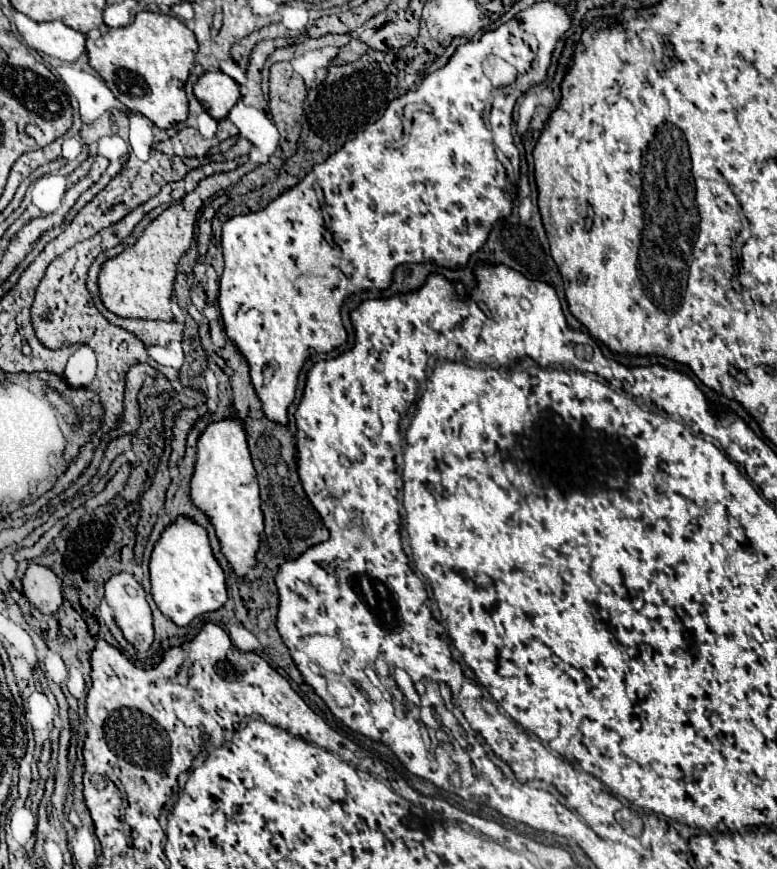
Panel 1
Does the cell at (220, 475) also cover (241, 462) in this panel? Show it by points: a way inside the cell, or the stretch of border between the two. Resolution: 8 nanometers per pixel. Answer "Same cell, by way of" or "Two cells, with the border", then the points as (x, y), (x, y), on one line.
Same cell, by way of (230, 465)

